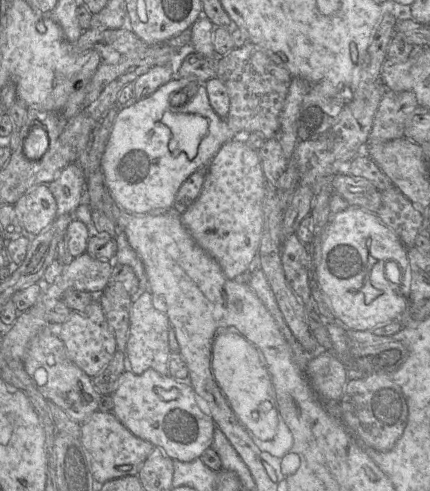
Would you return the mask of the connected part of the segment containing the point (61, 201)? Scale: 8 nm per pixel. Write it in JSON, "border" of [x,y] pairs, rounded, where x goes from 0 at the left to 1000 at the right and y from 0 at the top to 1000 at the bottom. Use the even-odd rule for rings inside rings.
{"border":[[[181,328],[156,336],[112,381],[133,413],[133,438],[170,436],[198,405],[198,354]]]}

